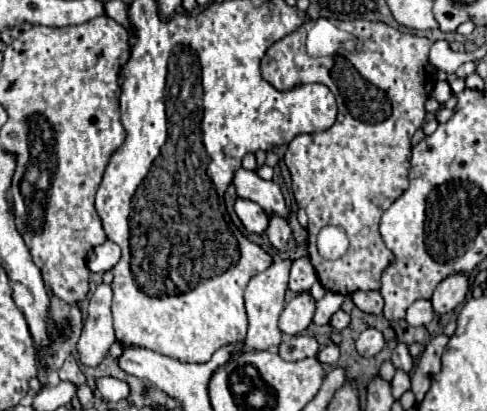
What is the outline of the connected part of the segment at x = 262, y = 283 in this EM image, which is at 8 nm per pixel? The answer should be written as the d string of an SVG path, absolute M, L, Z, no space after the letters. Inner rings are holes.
M279 260L273 262L267 270L255 274L245 290L245 308L249 316L249 330L245 338L245 348L249 350L269 350L273 346L281 344L281 330L277 326L277 318L281 310L285 308L285 292L289 282L289 268L291 260Z

